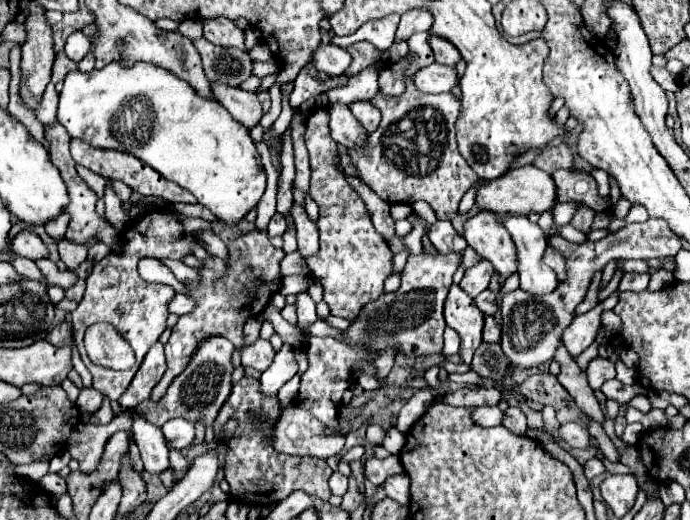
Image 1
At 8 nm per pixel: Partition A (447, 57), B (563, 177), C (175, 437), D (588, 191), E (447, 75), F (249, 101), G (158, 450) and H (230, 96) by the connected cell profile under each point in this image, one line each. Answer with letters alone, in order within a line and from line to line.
A
B D
C
E
F H
G

